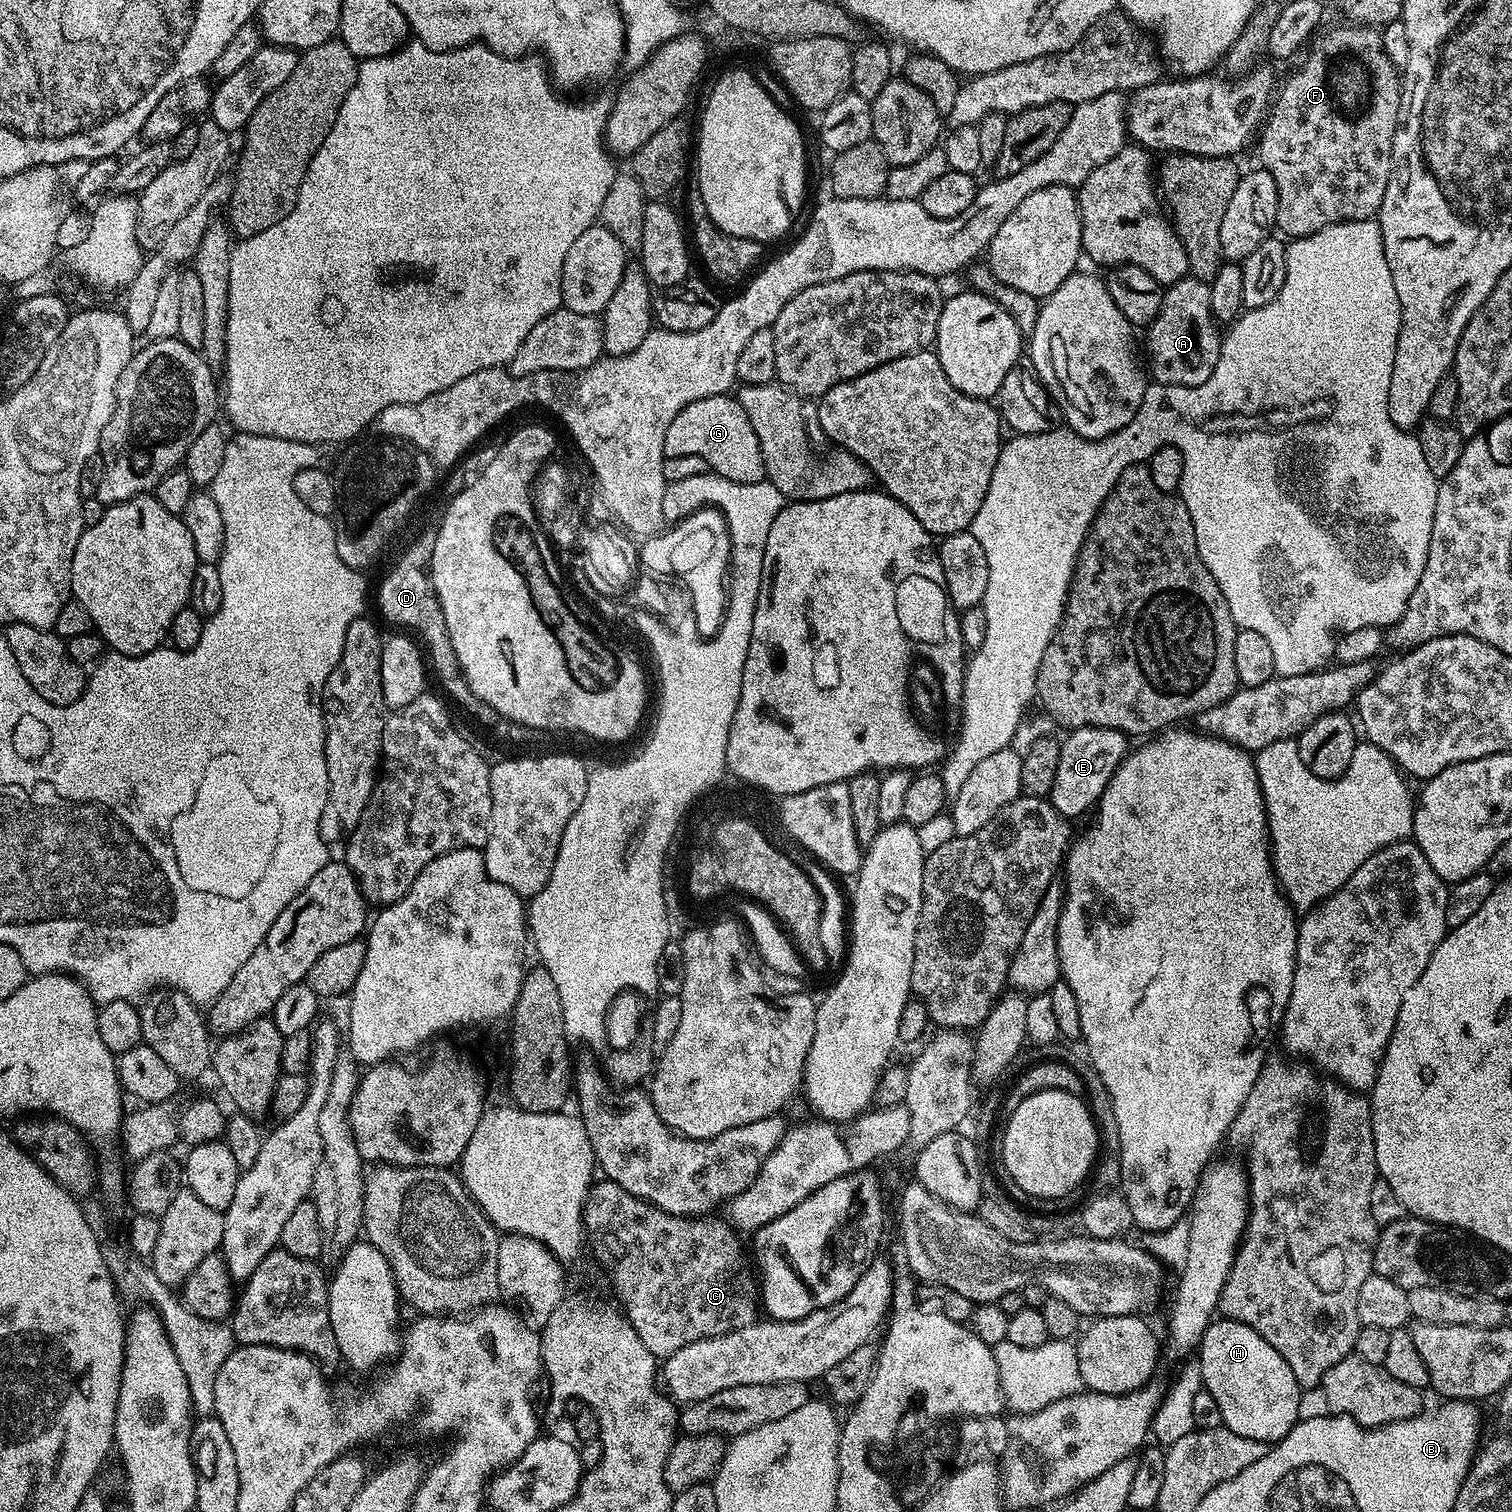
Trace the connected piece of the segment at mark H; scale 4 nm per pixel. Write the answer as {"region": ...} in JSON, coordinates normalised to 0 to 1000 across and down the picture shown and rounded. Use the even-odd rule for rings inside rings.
{"region":[[[804,872],[796,881],[792,890],[793,894],[792,901],[796,912],[796,920],[803,922],[803,927],[806,927],[806,933],[808,933],[809,944],[821,951],[837,954],[843,954],[853,948],[853,946],[858,940],[858,925],[861,919],[857,915],[856,906],[851,903],[851,898],[848,898],[848,896],[845,896],[845,893],[843,893],[843,890],[840,890],[840,888],[835,885],[835,882],[827,880],[827,877],[818,873]]]}

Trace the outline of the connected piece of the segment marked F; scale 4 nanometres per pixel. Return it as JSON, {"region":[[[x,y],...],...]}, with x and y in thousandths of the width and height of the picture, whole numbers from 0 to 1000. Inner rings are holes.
{"region":[[[889,15],[887,19],[881,19],[879,21],[874,21],[872,23],[867,27],[866,31],[864,32],[865,38],[860,42],[860,48],[854,48],[852,50],[852,54],[849,56],[846,56],[845,60],[843,63],[843,68],[841,69],[840,73],[838,75],[837,79],[835,80],[835,84],[832,87],[832,93],[833,90],[833,107],[833,110],[839,113],[842,116],[843,122],[845,124],[845,136],[843,150],[849,153],[849,155],[852,157],[858,156],[866,156],[872,152],[874,152],[880,148],[886,148],[889,146],[907,146],[911,142],[914,136],[914,131],[917,128],[917,123],[919,120],[919,115],[921,114],[921,97],[922,97],[922,91],[923,91],[923,85],[927,79],[927,50],[923,44],[919,41],[919,38],[917,38],[917,33],[914,33],[914,25],[912,21],[909,18],[903,18],[894,15]]]}

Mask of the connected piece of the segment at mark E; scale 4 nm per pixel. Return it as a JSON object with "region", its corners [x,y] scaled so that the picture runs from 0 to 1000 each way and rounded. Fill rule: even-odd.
{"region":[[[710,481],[704,487],[706,487],[703,487],[701,493],[697,520],[692,528],[696,530],[700,538],[710,541],[727,532],[728,526],[747,497],[747,489],[743,485],[733,481]]]}

